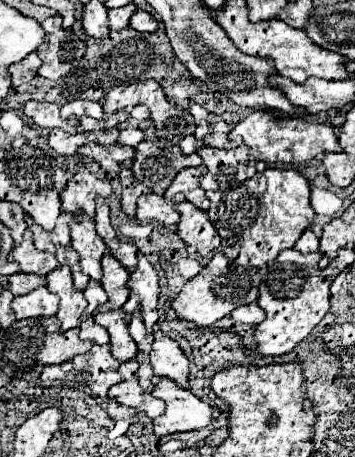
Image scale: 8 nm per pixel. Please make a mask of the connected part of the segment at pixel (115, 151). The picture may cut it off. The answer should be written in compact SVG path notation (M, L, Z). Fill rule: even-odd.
M87 143L79 149L79 155L93 157L107 173L119 173L121 169L131 167L131 163L135 159L135 149L123 147L119 143L109 145L109 147L103 147L99 143Z

